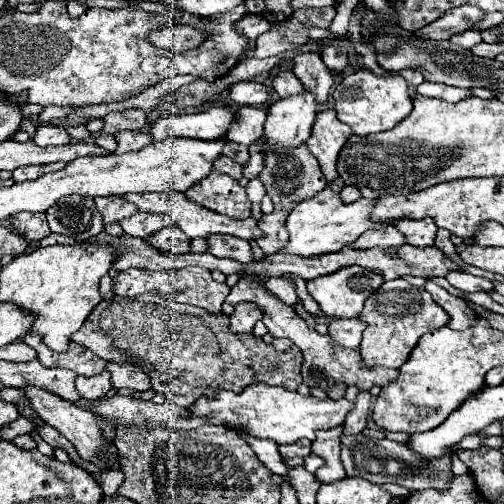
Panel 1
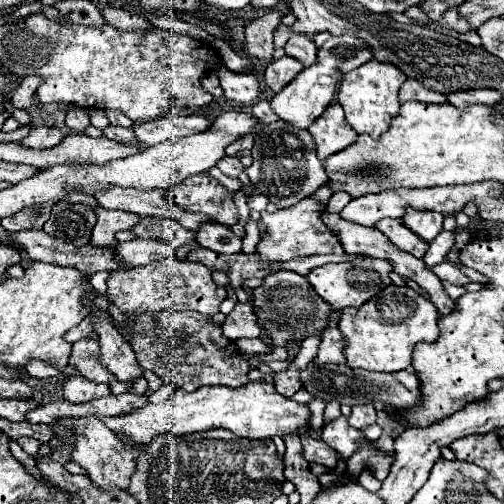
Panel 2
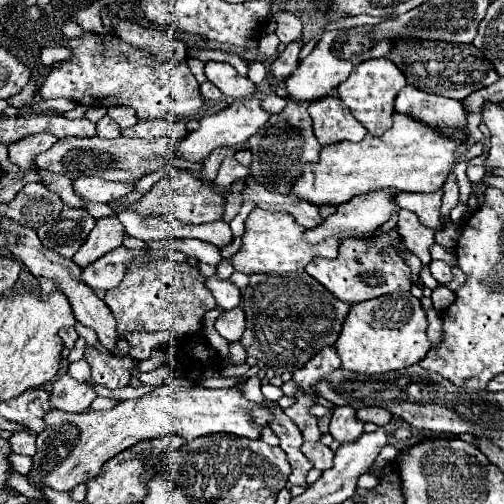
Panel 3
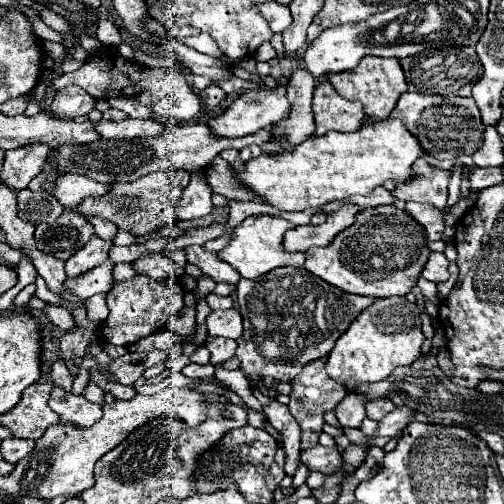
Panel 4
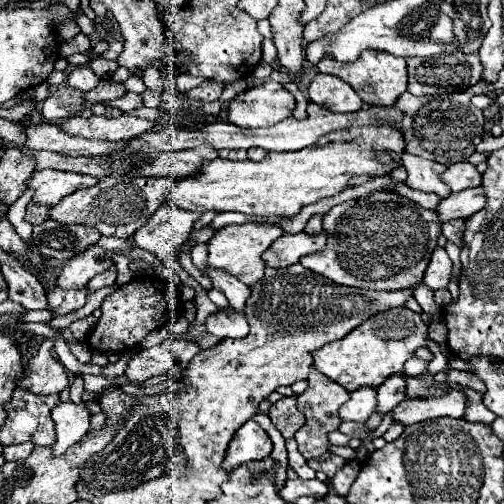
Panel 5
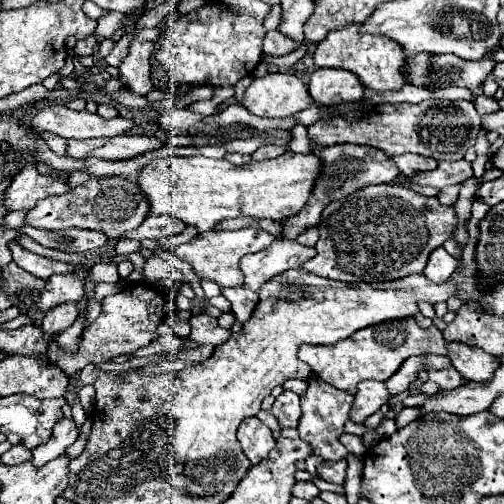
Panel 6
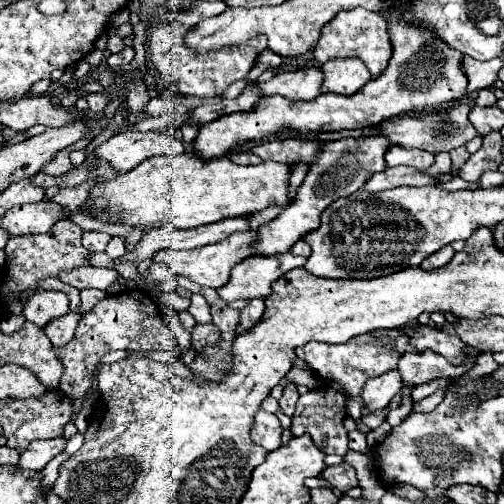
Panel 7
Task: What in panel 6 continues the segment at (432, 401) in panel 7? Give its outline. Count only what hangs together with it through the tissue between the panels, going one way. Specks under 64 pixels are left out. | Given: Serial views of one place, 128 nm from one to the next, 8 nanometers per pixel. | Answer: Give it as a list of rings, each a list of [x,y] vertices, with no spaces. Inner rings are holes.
[[[412,406],[412,408],[404,408],[402,412],[396,414],[396,426],[402,428],[406,424],[410,424],[412,420],[416,420],[418,416],[422,416],[422,410],[418,406]]]

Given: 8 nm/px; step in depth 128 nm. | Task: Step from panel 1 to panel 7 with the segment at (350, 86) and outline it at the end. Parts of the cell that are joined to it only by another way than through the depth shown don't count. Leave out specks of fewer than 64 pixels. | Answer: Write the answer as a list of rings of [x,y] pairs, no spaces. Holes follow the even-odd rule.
[[[350,8],[348,12],[338,12],[338,16],[332,18],[332,22],[324,24],[320,32],[320,40],[314,48],[314,58],[320,64],[324,64],[326,60],[338,58],[338,56],[358,56],[372,72],[372,78],[380,76],[392,56],[392,44],[388,38],[388,26],[384,18],[364,8]]]

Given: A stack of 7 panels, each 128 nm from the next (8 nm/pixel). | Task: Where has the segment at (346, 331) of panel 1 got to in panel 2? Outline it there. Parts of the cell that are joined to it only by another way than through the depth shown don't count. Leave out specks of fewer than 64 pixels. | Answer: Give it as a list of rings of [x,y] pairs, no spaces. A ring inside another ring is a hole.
[[[336,326],[326,328],[322,332],[322,342],[318,346],[318,354],[314,358],[314,364],[344,364],[342,354],[342,334]]]

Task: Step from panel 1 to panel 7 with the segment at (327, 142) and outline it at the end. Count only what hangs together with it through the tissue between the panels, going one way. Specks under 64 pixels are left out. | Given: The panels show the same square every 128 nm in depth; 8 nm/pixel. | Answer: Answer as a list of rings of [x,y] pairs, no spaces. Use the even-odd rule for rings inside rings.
[[[356,56],[348,58],[334,58],[322,64],[324,70],[324,88],[322,92],[336,92],[336,94],[356,94],[372,74],[364,68],[364,62],[356,60]]]

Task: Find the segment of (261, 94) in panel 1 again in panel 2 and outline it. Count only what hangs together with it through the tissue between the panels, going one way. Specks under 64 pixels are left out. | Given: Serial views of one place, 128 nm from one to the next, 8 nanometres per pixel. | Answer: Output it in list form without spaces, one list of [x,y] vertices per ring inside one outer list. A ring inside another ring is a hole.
[[[218,64],[214,74],[220,80],[220,86],[226,94],[226,98],[238,102],[238,104],[252,104],[260,96],[260,84],[254,74],[238,74],[226,68],[224,64]]]

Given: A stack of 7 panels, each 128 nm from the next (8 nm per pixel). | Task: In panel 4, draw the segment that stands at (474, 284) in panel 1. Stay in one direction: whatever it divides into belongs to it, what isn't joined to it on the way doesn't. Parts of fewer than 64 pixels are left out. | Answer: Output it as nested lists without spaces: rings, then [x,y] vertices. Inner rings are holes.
[[[432,252],[430,258],[428,258],[428,264],[426,264],[424,270],[422,270],[422,276],[424,276],[426,280],[434,282],[434,284],[444,282],[444,280],[450,278],[450,274],[448,274],[448,264],[450,264],[450,262],[448,262],[448,258],[446,258],[442,252]]]

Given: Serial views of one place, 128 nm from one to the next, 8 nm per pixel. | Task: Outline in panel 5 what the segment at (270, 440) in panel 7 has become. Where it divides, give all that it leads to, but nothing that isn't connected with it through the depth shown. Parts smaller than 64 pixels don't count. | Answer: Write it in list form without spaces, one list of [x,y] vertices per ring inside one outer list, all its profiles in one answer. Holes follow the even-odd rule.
[[[248,420],[242,428],[238,428],[236,436],[228,446],[228,454],[224,458],[224,468],[234,468],[246,464],[250,460],[262,460],[272,452],[272,442],[260,424]]]

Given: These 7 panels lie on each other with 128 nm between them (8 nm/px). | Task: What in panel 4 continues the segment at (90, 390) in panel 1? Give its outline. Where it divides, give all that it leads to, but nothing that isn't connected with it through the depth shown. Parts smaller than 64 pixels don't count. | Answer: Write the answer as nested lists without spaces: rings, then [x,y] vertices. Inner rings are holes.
[[[58,386],[52,390],[48,406],[60,416],[62,424],[72,424],[76,428],[92,426],[102,416],[102,406],[92,404],[82,396],[74,396],[70,392],[64,392]]]

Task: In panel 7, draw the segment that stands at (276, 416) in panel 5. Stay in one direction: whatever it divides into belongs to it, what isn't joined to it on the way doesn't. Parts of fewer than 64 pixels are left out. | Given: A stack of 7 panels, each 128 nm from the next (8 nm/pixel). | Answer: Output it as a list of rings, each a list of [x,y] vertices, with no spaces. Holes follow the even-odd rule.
[[[288,384],[288,386],[284,388],[282,398],[280,398],[278,402],[280,402],[280,410],[282,410],[286,416],[294,416],[294,406],[296,406],[296,402],[298,402],[296,384]]]

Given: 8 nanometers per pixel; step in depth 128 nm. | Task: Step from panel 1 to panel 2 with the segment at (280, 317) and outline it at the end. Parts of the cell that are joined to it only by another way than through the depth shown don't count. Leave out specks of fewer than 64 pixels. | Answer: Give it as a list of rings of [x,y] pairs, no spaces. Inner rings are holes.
[[[310,362],[302,370],[300,380],[302,380],[304,390],[308,390],[312,396],[322,398],[324,402],[336,400],[336,402],[348,404],[348,406],[382,402],[382,404],[390,404],[390,406],[398,408],[400,412],[408,412],[414,406],[418,406],[418,398],[420,398],[420,380],[418,380],[416,370],[412,366],[408,366],[406,370],[400,370],[400,372],[380,374],[380,372],[368,372],[368,370],[354,370],[354,368],[348,368],[346,364],[342,364],[342,366],[336,366],[336,364],[314,366]]]

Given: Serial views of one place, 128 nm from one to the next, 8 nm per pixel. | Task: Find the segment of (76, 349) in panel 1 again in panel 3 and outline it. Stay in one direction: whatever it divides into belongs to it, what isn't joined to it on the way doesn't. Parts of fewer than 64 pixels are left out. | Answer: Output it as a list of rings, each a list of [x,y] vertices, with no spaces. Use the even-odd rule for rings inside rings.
[[[86,348],[84,358],[92,366],[92,380],[108,388],[124,388],[138,366],[138,360],[134,360],[132,356],[100,354],[94,348]]]

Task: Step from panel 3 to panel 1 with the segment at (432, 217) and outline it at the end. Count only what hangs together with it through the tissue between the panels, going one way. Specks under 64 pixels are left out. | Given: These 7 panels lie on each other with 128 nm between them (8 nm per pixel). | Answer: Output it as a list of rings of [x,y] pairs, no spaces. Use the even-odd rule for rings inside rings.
[[[432,218],[396,220],[396,228],[406,236],[406,242],[412,246],[432,246],[436,238],[436,230],[438,230]]]

